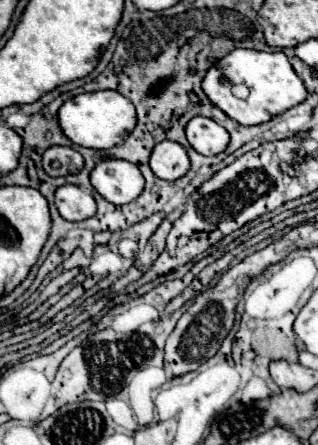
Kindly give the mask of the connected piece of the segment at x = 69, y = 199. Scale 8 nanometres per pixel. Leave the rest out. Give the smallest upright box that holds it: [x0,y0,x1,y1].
[56,184,96,220]

